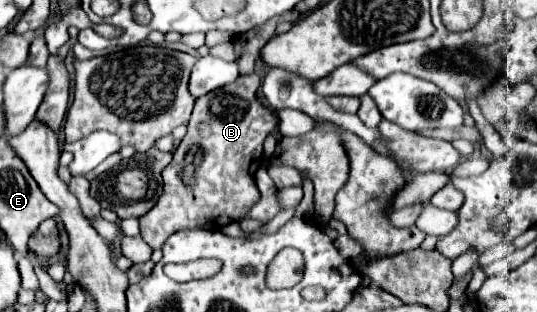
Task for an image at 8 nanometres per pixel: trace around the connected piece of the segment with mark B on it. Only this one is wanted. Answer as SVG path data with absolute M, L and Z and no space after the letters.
M257 74L239 76L233 84L217 88L195 102L187 134L173 152L171 164L163 172L163 194L157 204L139 218L141 236L153 250L161 248L171 234L185 228L219 230L231 222L241 222L249 214L249 208L261 198L255 186L255 170L261 166L263 140L277 128L277 118L257 100L255 92L259 84L261 80Z

